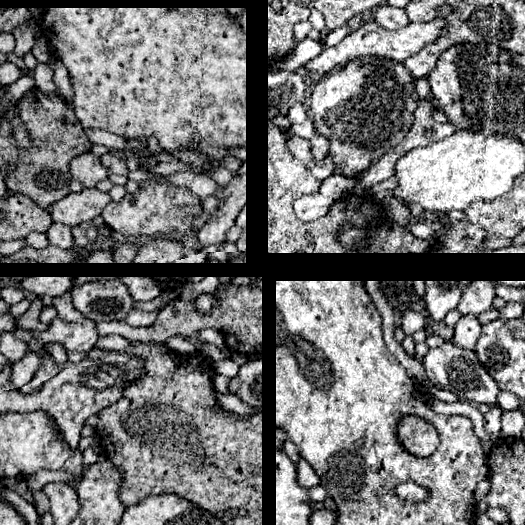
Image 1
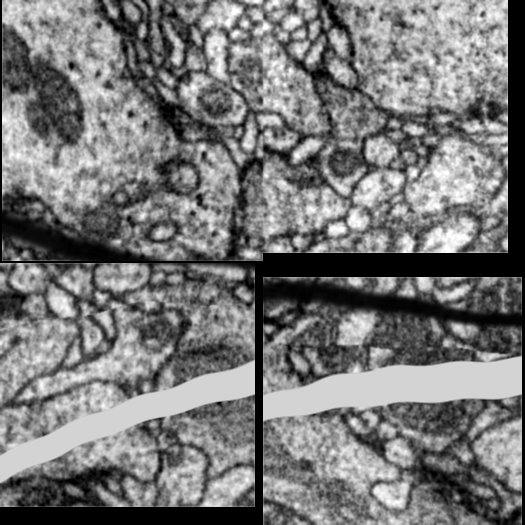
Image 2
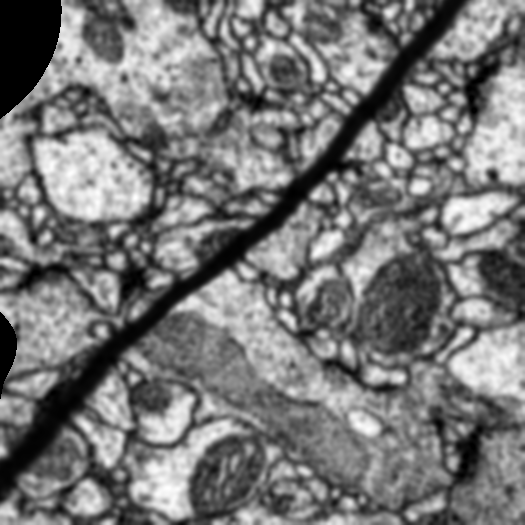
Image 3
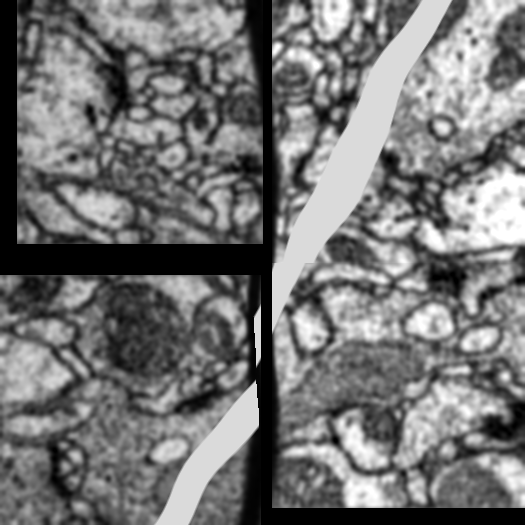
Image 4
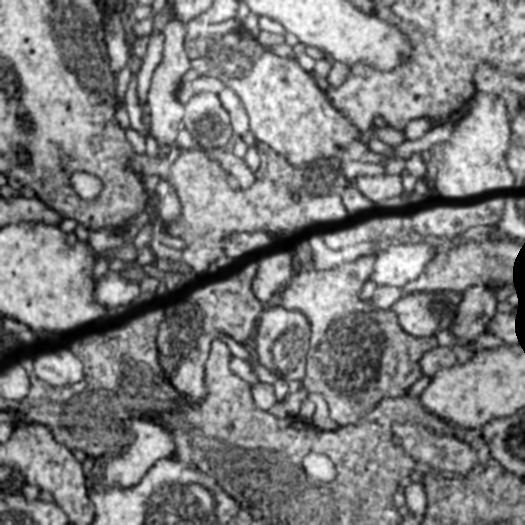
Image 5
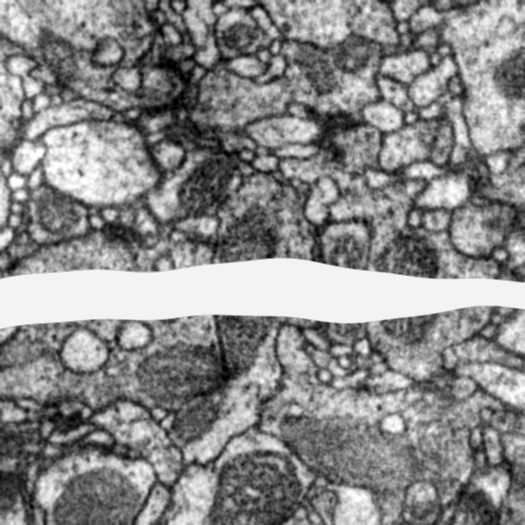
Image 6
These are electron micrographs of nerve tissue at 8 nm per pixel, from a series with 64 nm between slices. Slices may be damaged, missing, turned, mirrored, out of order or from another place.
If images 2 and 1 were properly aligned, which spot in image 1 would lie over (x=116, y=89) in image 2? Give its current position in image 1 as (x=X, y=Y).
(x=366, y=354)

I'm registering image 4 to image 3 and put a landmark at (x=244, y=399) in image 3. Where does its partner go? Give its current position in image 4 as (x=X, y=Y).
(x=290, y=421)

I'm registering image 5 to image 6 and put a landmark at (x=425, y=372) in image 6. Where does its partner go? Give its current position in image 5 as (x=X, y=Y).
(x=357, y=417)

